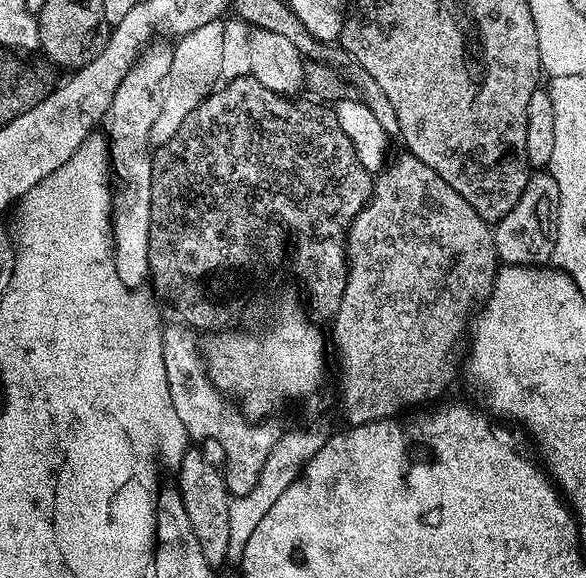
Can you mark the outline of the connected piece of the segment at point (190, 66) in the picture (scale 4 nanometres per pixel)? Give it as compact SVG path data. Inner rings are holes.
M222 19L205 22L205 26L201 26L198 30L178 37L177 43L174 45L175 57L171 67L174 83L168 87L165 106L161 110L157 122L153 122L151 131L151 139L156 145L169 142L169 138L173 138L173 134L177 134L177 126L181 126L181 122L185 122L188 114L199 105L205 92L203 84L212 83L211 85L214 85L220 79L221 50L225 39L223 25ZM214 80L216 81L214 82ZM176 82L179 84L175 84Z

